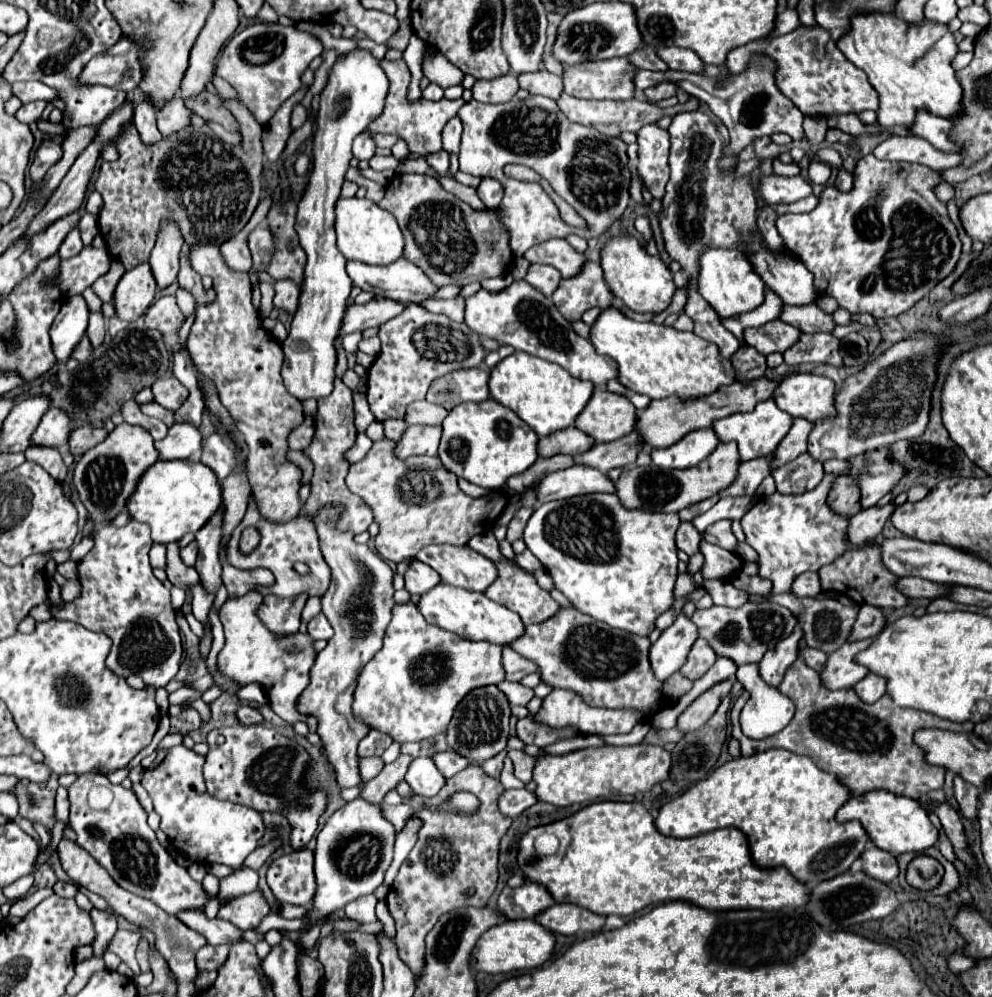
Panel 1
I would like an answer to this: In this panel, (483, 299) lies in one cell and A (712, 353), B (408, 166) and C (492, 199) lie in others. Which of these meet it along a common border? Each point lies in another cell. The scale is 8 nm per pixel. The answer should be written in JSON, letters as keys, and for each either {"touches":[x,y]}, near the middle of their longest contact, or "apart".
{"A":{"touches":[606,355]},"B":"apart","C":"apart"}

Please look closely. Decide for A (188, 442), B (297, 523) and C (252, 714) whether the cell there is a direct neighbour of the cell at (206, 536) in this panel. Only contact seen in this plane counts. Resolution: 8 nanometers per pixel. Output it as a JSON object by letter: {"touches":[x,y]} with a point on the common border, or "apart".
{"A":"apart","B":{"touches":[223,551]},"C":"apart"}

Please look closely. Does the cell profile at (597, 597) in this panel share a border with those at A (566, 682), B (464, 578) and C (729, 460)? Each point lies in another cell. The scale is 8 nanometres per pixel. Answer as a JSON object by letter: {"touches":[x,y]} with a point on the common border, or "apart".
{"A":{"touches":[609,624]},"B":"apart","C":{"touches":[641,508]}}

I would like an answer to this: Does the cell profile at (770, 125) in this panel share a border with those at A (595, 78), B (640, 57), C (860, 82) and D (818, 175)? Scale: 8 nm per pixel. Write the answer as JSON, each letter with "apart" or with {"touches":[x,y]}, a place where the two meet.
{"A":{"touches":[633,82]},"B":{"touches":[653,70]},"C":{"touches":[773,78]},"D":"apart"}

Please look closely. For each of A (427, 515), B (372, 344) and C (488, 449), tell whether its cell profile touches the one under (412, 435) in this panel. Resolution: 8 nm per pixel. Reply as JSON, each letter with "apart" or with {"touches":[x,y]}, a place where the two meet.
{"A":{"touches":[412,454]},"B":"apart","C":{"touches":[440,440]}}

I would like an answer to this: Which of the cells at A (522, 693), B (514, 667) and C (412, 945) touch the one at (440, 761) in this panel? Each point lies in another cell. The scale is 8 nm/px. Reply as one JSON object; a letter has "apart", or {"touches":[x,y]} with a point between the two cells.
{"A":"apart","B":"apart","C":{"touches":[458,772]}}

